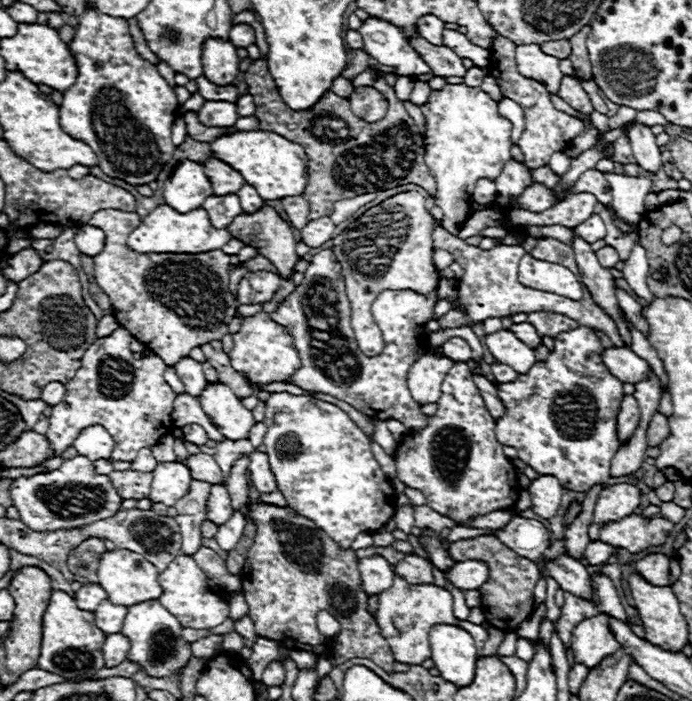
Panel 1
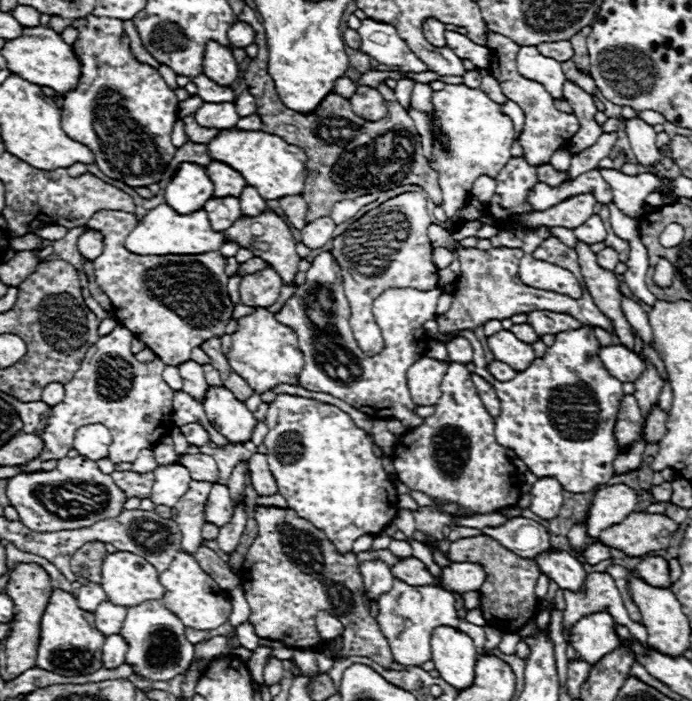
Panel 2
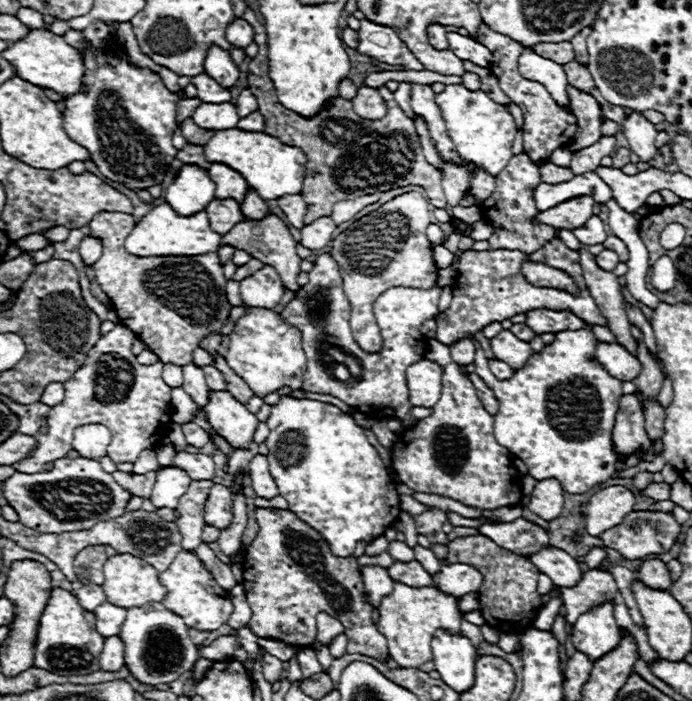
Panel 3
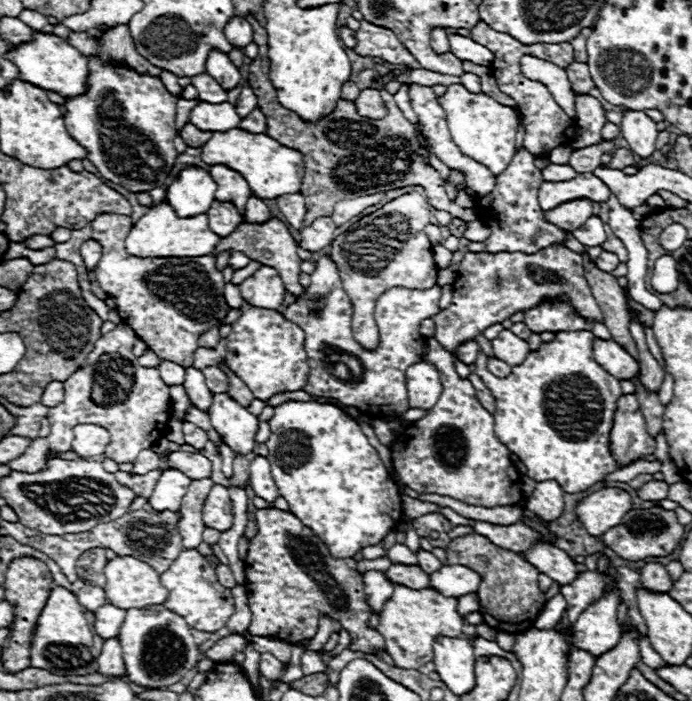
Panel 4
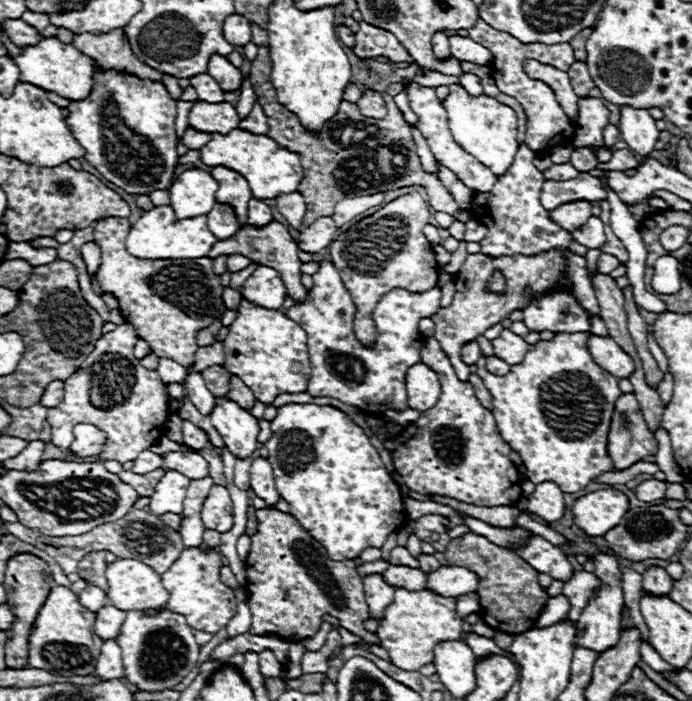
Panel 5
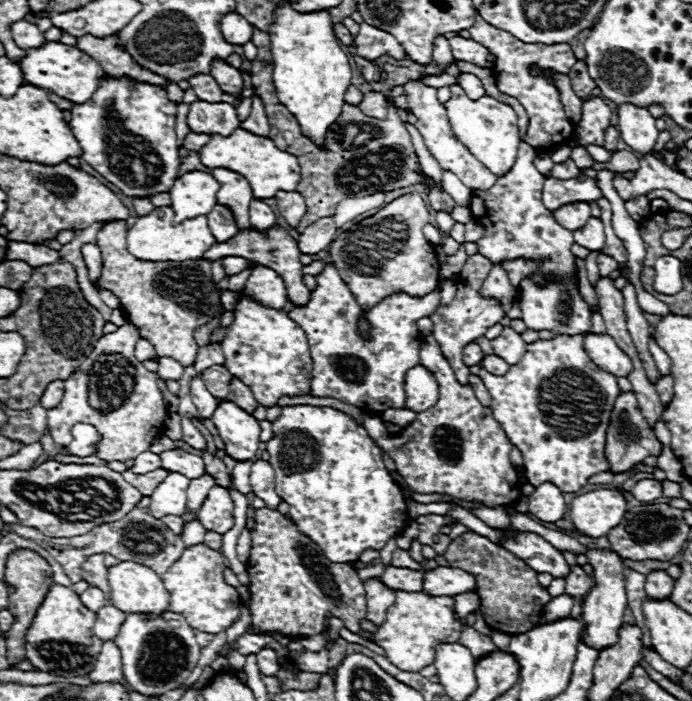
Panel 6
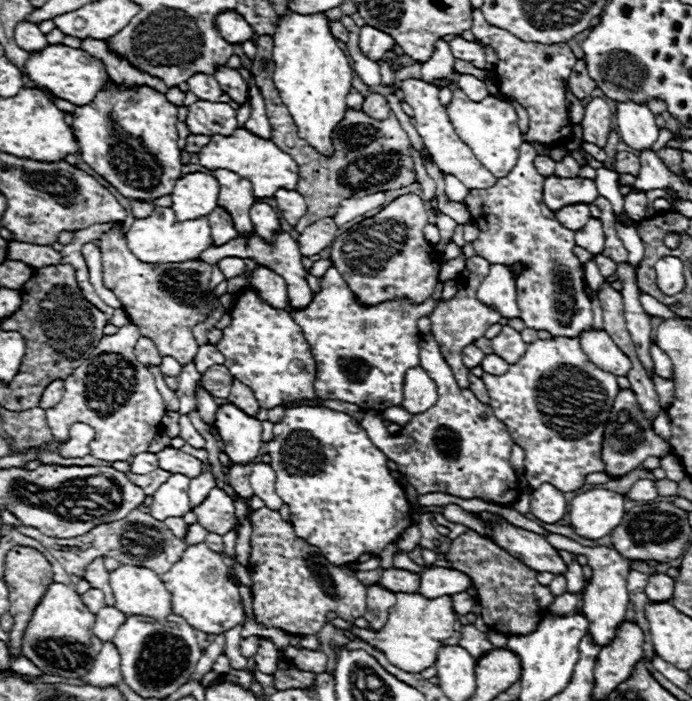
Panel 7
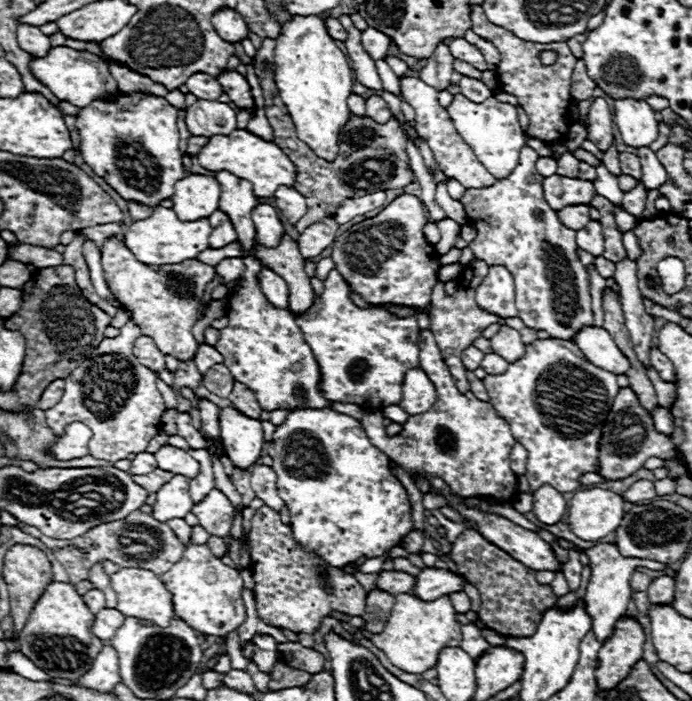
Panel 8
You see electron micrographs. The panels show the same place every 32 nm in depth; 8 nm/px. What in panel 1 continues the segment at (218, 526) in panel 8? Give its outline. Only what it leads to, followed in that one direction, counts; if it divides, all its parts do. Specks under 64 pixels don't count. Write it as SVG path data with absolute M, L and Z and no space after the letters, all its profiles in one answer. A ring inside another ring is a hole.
M214 484L208 496L208 504L206 504L206 518L214 520L214 524L224 524L230 520L230 516L234 514L234 508L230 504L230 496L224 484Z

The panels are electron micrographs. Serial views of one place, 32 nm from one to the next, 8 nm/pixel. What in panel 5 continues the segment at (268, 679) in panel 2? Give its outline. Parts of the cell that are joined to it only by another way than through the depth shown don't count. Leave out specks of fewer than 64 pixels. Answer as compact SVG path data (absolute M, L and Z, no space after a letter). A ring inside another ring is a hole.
M270 650L260 652L260 672L264 678L278 678L282 672L282 664Z

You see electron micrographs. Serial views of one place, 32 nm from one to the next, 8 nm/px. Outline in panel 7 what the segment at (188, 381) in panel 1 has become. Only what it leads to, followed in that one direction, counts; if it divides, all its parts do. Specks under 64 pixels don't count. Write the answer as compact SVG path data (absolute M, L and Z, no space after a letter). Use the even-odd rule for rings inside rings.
M202 386L194 390L194 402L196 402L196 410L198 410L200 418L206 424L214 424L214 414L218 410L218 404L214 402L214 398Z

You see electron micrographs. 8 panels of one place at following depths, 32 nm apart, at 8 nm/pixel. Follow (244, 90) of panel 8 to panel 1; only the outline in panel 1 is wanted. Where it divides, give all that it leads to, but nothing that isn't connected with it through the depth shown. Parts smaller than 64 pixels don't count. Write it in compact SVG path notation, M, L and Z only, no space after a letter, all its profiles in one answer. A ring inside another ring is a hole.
M208 38L202 44L202 66L204 76L214 84L232 84L238 76L238 54L230 40Z

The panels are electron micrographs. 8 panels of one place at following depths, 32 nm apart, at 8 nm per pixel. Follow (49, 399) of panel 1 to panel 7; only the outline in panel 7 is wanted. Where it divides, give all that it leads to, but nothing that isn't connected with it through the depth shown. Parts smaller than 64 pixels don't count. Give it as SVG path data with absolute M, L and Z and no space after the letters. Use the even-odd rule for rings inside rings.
M54 380L50 382L50 386L44 390L42 398L40 398L40 408L54 408L54 404L58 404L62 400L64 394L64 380Z

